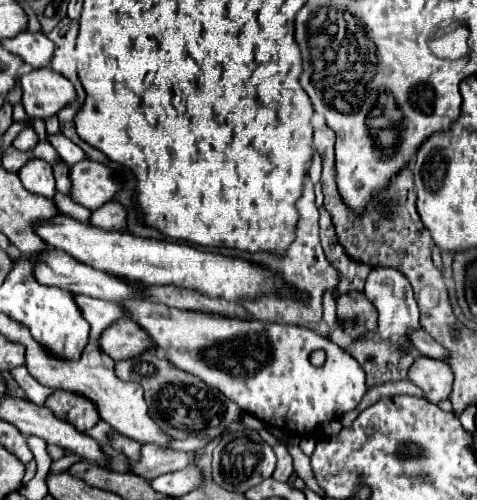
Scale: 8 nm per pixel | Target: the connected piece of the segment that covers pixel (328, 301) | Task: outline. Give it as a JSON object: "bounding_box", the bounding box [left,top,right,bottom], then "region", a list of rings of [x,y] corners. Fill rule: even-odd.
{"bounding_box":[323,290,337,331],"region":[[[328,290],[323,295],[323,320],[329,325],[330,331],[337,328],[336,302],[333,296],[333,290]]]}

